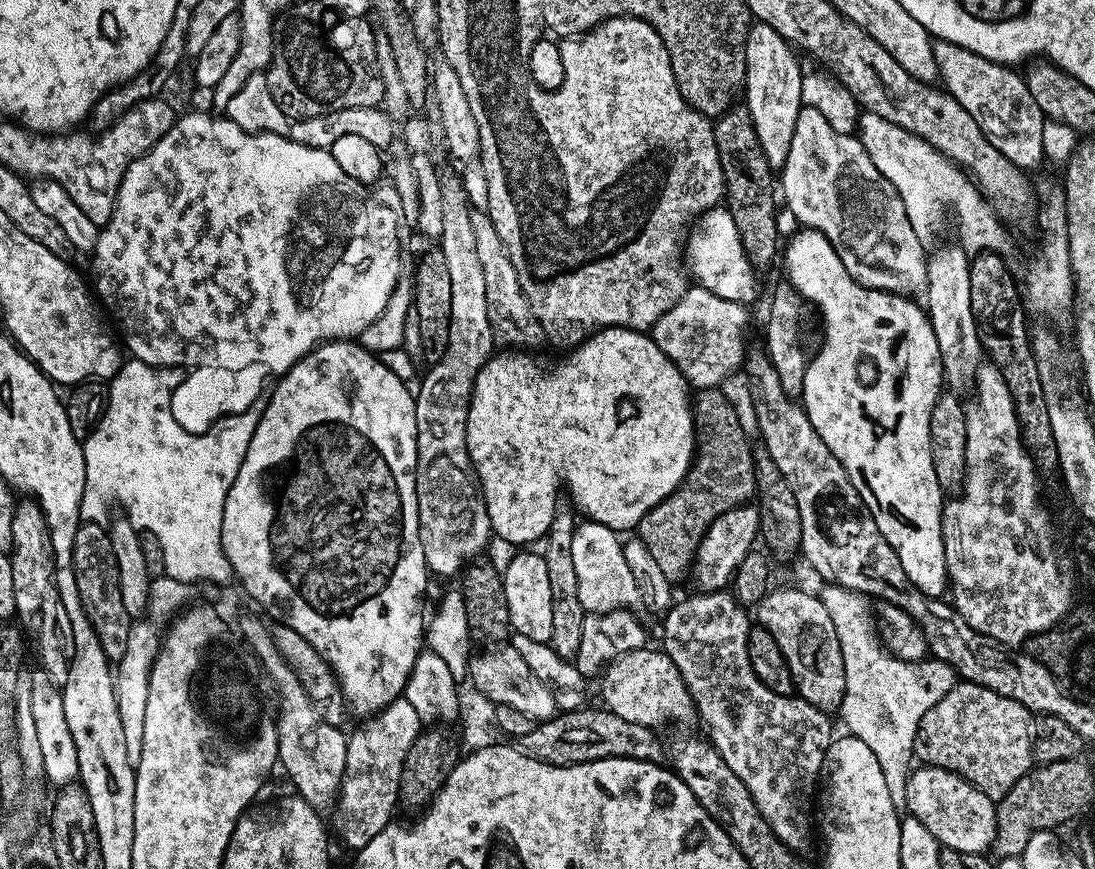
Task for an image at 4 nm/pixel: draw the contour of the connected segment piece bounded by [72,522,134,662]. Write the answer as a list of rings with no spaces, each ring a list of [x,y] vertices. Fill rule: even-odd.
[[[81,523],[78,534],[74,534],[72,569],[86,618],[90,618],[90,626],[94,626],[94,634],[98,634],[98,642],[102,642],[106,658],[109,662],[119,662],[126,654],[126,638],[130,638],[134,617],[122,603],[122,586],[118,586],[118,562],[114,558],[114,546],[108,537],[108,528],[103,523]]]

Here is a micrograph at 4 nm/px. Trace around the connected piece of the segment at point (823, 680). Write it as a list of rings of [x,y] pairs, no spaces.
[[[780,588],[769,591],[754,609],[759,627],[774,634],[778,650],[790,666],[790,674],[799,699],[816,708],[836,710],[844,699],[844,663],[838,634],[830,614],[819,595],[803,592],[800,588]]]

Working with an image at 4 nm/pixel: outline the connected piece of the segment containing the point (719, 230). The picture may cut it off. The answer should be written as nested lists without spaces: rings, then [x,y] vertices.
[[[727,207],[711,208],[691,229],[686,240],[686,264],[690,269],[691,279],[699,287],[710,290],[710,294],[718,294],[718,298],[749,302],[756,296],[758,272],[748,260],[742,238],[738,234],[738,226],[734,226],[734,218]]]

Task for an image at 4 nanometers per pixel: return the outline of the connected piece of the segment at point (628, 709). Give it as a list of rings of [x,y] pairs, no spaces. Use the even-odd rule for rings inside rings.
[[[645,646],[627,652],[604,669],[598,680],[600,696],[604,699],[601,700],[603,707],[618,714],[618,718],[626,718],[626,722],[638,722],[653,730],[659,729],[659,724],[664,724],[667,720],[677,720],[680,724],[695,721],[696,705],[682,682],[682,676],[678,674],[678,666],[674,666],[667,652],[651,652],[650,648]]]

